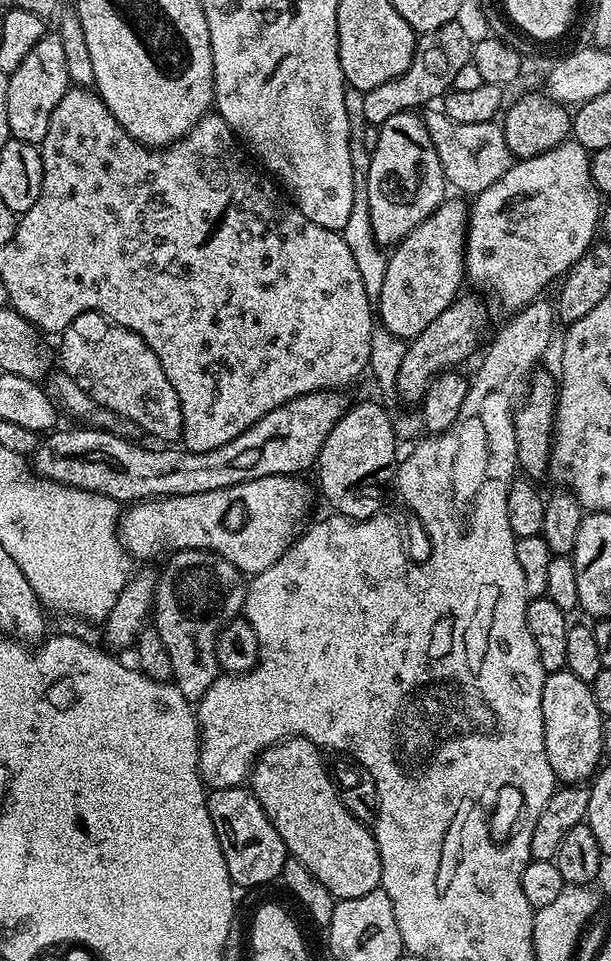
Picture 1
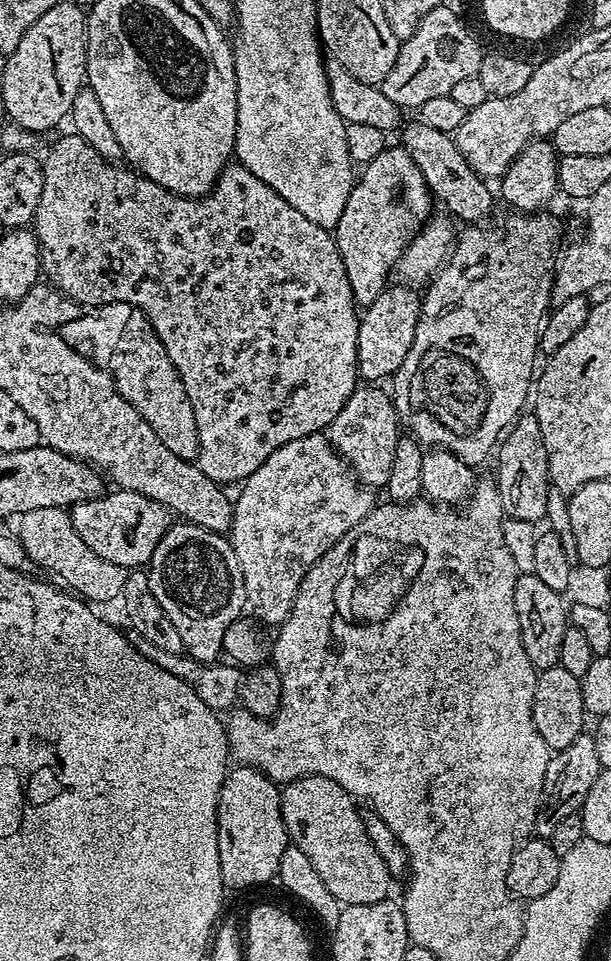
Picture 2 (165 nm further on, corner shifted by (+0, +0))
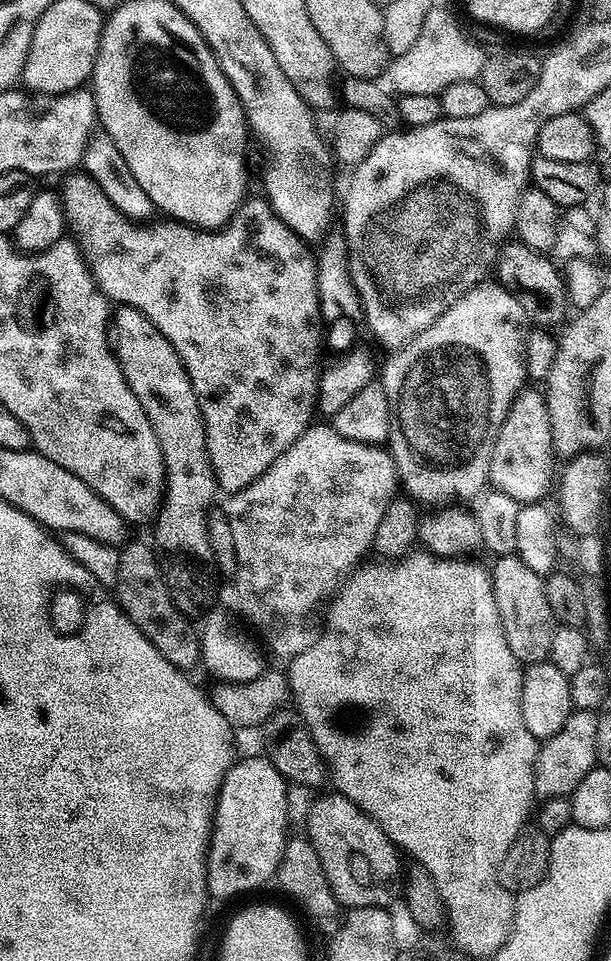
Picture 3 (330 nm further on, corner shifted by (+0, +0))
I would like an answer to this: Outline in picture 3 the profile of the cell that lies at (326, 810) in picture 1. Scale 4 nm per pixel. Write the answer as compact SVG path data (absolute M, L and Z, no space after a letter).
M339 794L320 796L308 808L308 832L306 839L314 846L322 862L322 870L334 890L334 898L345 909L349 908L386 908L391 909L395 900L402 896L402 884L396 881L400 872L401 853L390 837L384 833L382 826L374 822L355 802Z

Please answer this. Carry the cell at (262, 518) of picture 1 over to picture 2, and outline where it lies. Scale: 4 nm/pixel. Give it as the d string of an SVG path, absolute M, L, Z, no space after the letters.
M112 490L93 500L73 504L70 515L78 536L98 558L106 558L106 562L129 570L139 569L151 561L162 534L174 523L173 513L158 501L123 490Z

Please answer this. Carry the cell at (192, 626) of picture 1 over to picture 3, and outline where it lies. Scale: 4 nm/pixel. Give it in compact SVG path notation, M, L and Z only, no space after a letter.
M117 307L110 316L110 339L122 374L130 390L134 390L134 398L138 398L142 410L146 410L146 418L150 418L150 426L158 438L158 446L164 459L164 487L162 503L154 517L154 525L156 524L154 544L162 553L162 560L166 565L166 579L172 590L172 601L180 607L181 612L193 614L192 612L198 611L211 598L212 576L217 575L216 566L212 563L212 547L208 537L210 527L208 507L211 506L212 499L218 496L218 489L214 470L210 466L210 454L206 450L206 430L202 410L198 406L198 398L194 394L180 355L174 350L174 346L170 346L162 330L158 330L158 326L154 326L154 322L146 318L146 314L142 314L137 308Z

